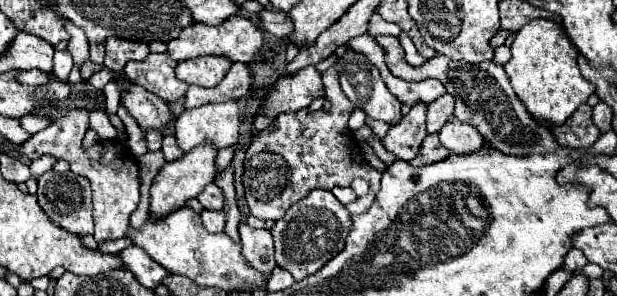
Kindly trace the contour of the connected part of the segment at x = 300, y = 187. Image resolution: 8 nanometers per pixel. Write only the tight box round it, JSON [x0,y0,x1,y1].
[245,66,361,220]

